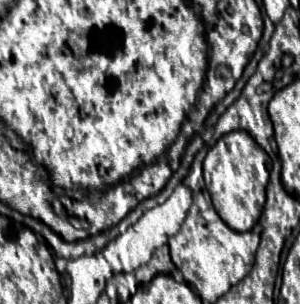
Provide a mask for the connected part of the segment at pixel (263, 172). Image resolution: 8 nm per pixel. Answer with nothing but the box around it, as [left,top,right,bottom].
[204,130,269,232]

